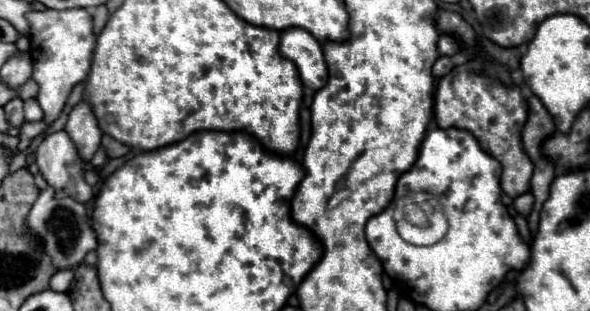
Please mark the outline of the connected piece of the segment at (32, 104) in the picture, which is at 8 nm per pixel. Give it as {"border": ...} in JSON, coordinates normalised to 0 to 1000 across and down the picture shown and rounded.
{"border":[[[42,318],[42,389],[69,389],[73,350],[66,344],[63,318]]]}

